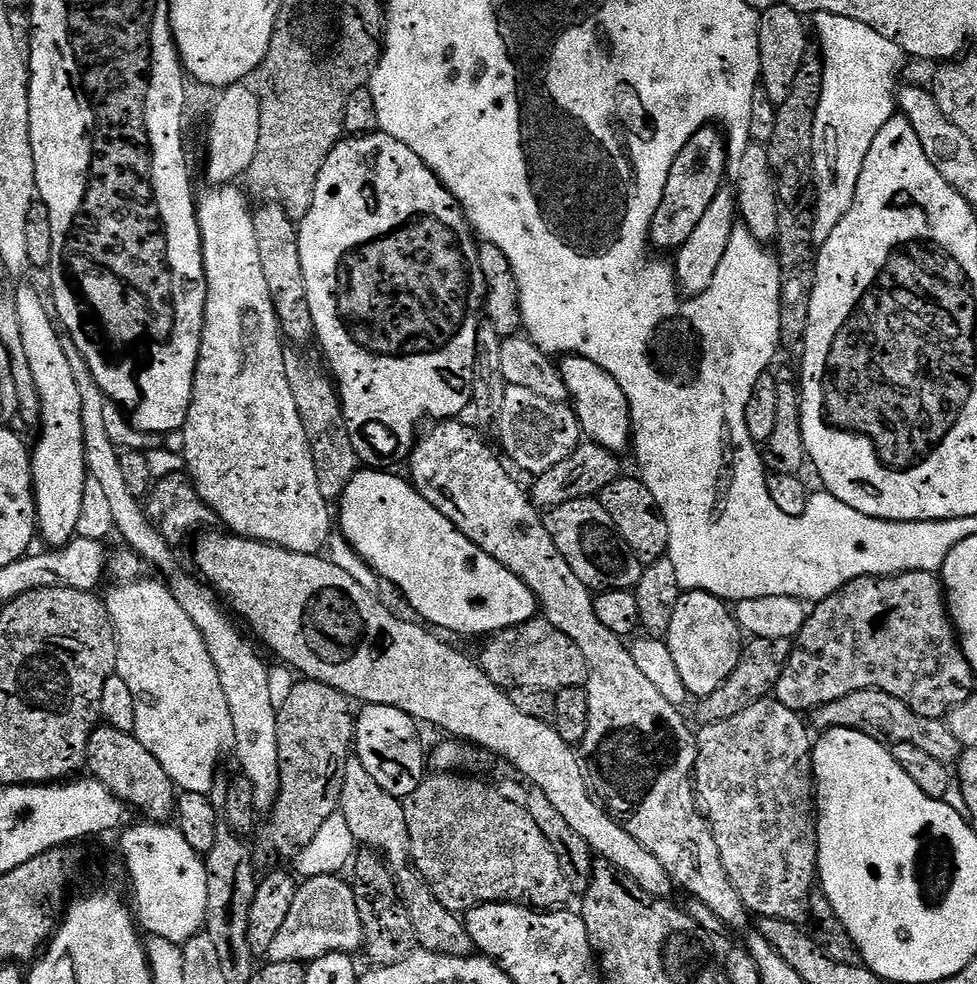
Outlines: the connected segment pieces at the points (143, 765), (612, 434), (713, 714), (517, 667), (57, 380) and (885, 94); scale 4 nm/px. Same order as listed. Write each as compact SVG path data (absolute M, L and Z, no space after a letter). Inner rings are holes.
M98 726L90 734L87 771L102 782L129 809L137 808L148 822L168 822L176 811L177 789L172 779L162 770L162 762L138 742L135 734ZM92 771L92 772L91 772Z
M575 354L565 355L559 361L558 367L566 382L571 403L576 409L576 416L580 420L581 433L591 443L617 454L623 453L623 448L627 449L632 443L634 429L632 411L626 394L622 394L622 386L618 386L618 382L614 382L614 378L610 378L610 374L602 370L602 366Z
M786 638L749 639L744 645L738 666L734 666L734 674L714 690L714 694L703 697L696 708L696 716L701 725L722 722L726 718L734 718L734 714L746 710L746 706L754 706L754 702L767 700L773 695L778 678L782 678L782 670L786 670L786 662L790 662L793 641Z
M533 618L524 624L507 628L495 633L491 638L483 641L484 649L478 655L480 668L499 688L511 690L516 686L538 686L538 690L550 690L558 693L567 688L583 688L588 683L589 666L582 650L562 630L550 626L550 622L543 618Z
M24 286L16 293L16 301L22 346L33 372L40 406L40 441L30 452L38 536L48 543L45 545L49 549L62 548L76 535L78 513L82 510L82 490L89 478L85 435L82 434L82 400L71 373L70 360L66 358L65 343L51 311L46 310L41 296L30 286Z
M815 13L816 32L820 35L818 47L824 58L824 81L822 82L822 98L818 102L818 110L814 118L814 158L812 172L816 181L816 221L814 234L817 241L830 238L834 226L838 226L841 218L850 210L856 201L858 178L862 174L862 166L866 162L866 154L870 154L870 146L892 117L898 112L898 83L896 75L904 68L906 57L904 51L890 38L882 38L878 30L866 26L862 22L854 22L854 18L842 18L838 14Z

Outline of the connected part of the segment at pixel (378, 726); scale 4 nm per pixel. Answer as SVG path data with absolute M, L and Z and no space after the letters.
M365 704L359 709L354 720L354 755L386 794L401 798L409 796L424 781L426 748L424 752L419 730L417 721L394 706Z

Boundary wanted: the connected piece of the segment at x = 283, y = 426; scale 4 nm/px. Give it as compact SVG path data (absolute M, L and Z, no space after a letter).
M212 186L207 189L209 192L200 192L198 196L198 207L196 209L196 217L200 223L200 237L202 238L202 254L204 255L204 277L208 283L208 297L206 298L206 310L204 311L204 333L202 334L202 342L200 343L200 360L196 364L196 377L194 378L194 386L192 387L192 401L188 407L188 416L184 419L183 434L186 438L186 446L184 450L184 462L186 465L187 475L192 481L192 485L196 488L196 493L202 498L202 502L206 502L206 506L212 512L213 517L217 521L221 520L223 527L229 533L246 536L250 540L263 540L265 544L275 544L279 547L297 552L298 554L310 554L311 556L319 556L328 547L328 540L334 533L334 512L330 509L330 502L326 498L322 498L322 490L318 487L318 470L314 470L314 454L310 450L310 442L306 438L306 430L302 426L302 418L298 414L298 406L294 406L294 394L290 394L290 382L286 378L286 362L284 354L286 351L285 341L282 339L280 331L280 323L276 317L274 310L274 302L270 298L270 286L266 286L266 274L262 271L262 257L258 255L258 238L254 238L254 218L252 217L253 209L248 208L248 200L242 193L236 189L236 186Z

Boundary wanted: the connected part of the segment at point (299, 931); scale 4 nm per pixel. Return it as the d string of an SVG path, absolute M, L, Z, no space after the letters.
M343 875L309 876L297 887L290 914L279 928L267 954L271 962L311 962L331 952L356 954L364 947L364 927L358 918L356 895Z

